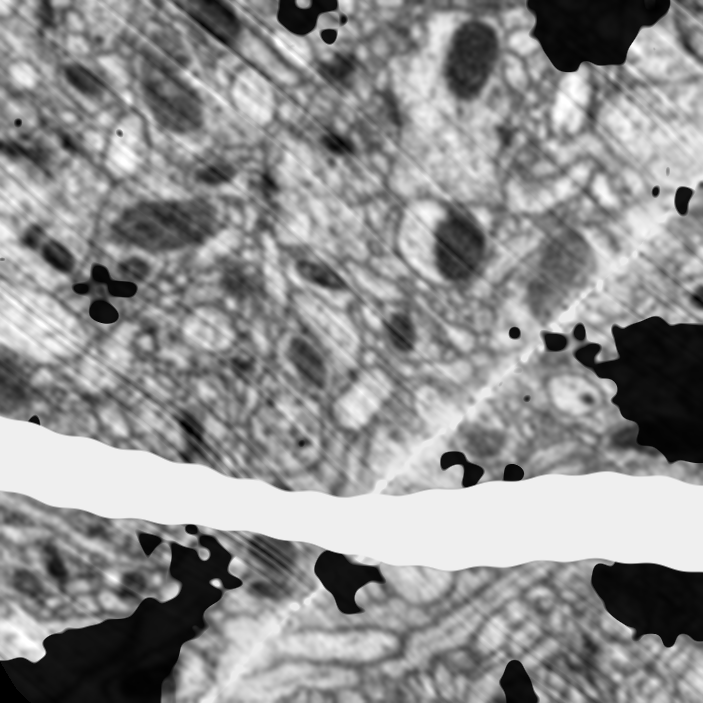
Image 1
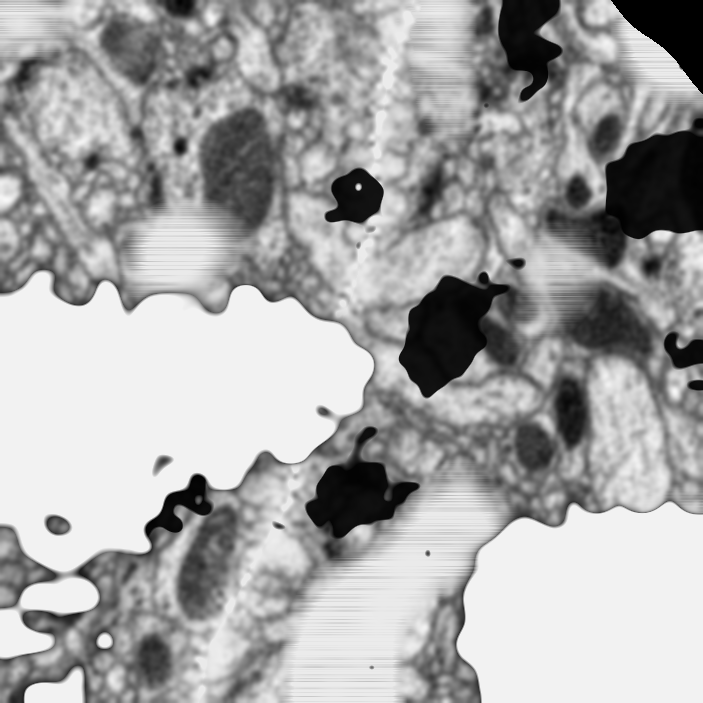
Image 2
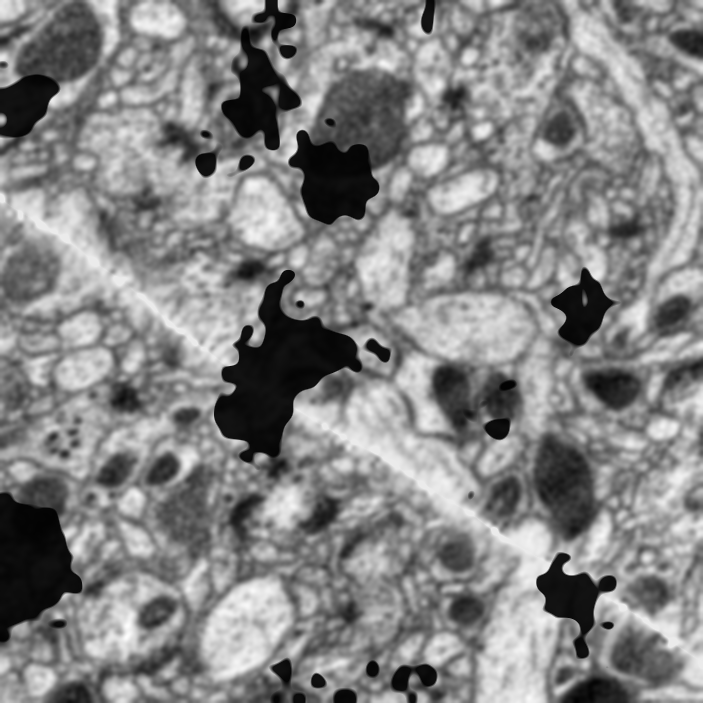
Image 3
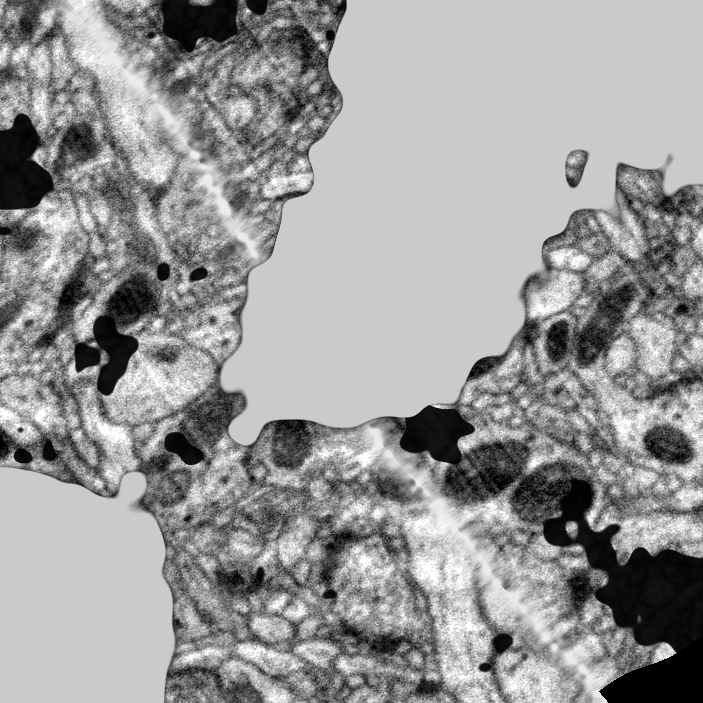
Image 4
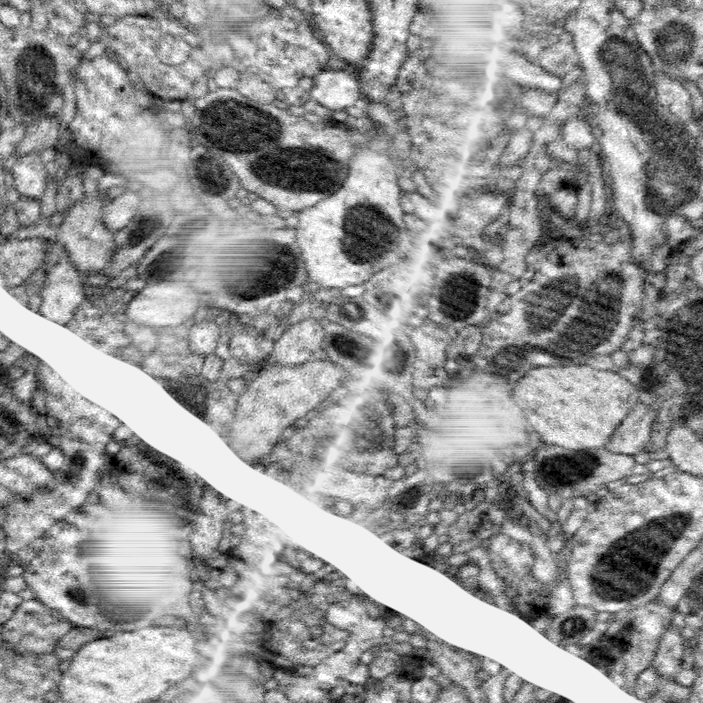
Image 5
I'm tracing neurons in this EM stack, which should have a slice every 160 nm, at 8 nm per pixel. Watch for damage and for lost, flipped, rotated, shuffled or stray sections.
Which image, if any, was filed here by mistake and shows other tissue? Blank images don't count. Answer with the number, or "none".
none

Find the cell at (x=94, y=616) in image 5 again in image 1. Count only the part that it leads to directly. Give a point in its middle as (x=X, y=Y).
(x=34, y=225)

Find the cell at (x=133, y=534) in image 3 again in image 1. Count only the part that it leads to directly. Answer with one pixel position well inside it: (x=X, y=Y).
(x=127, y=153)

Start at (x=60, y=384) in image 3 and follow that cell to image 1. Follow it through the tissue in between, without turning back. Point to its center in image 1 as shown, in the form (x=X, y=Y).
(x=253, y=98)

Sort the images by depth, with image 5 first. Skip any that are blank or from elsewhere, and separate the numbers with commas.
5, 4, 1, 3, 2

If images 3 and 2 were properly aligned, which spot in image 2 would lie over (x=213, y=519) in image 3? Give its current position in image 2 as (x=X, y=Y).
(x=317, y=555)

